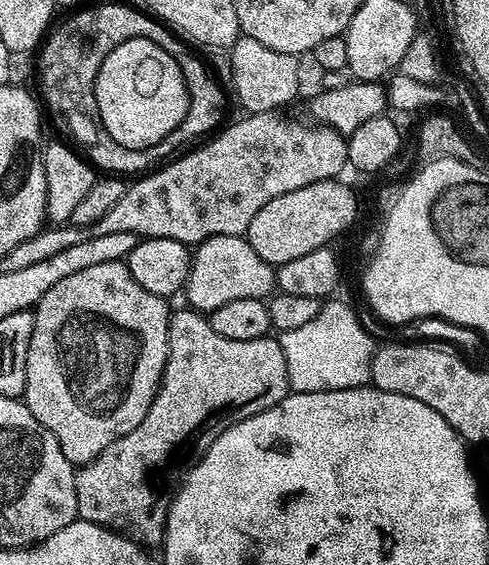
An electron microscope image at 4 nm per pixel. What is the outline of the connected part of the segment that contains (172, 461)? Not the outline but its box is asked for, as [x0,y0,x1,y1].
[75,307,291,547]

